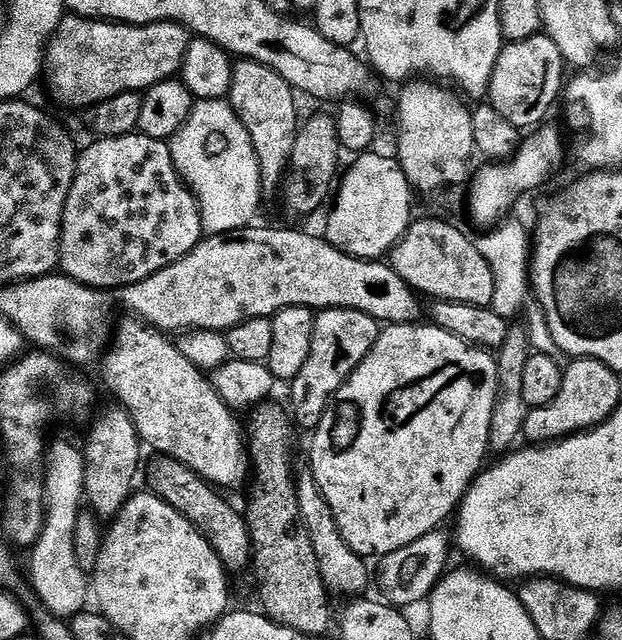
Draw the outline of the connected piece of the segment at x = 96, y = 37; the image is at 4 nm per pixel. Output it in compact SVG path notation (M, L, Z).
M65 16L48 40L42 70L52 77L52 90L62 101L87 108L127 90L143 92L154 84L175 79L181 73L189 43L189 31L178 22L133 26Z

